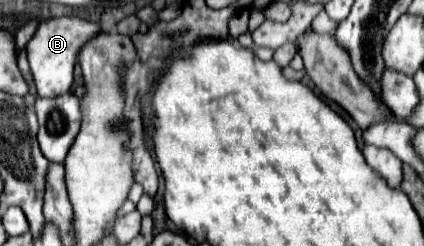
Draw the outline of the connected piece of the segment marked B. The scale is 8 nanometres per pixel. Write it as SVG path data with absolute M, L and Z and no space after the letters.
M78 16L50 18L38 26L36 34L30 38L30 42L26 46L26 54L28 54L30 70L32 70L40 98L56 98L70 90L72 80L74 80L74 64L76 64L78 50L96 32L100 32L98 24L82 20Z

